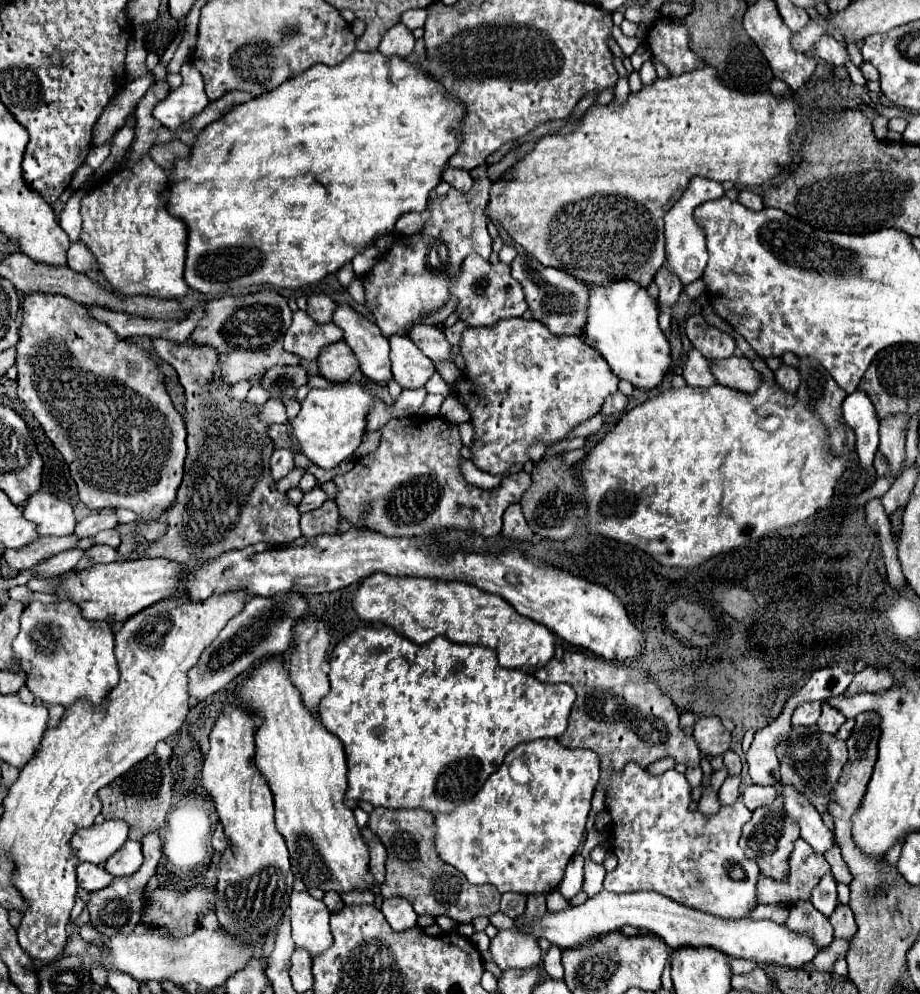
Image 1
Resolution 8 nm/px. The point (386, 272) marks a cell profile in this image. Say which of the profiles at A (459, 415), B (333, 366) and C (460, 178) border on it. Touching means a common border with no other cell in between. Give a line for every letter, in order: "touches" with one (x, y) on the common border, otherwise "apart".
A: apart
B: apart
C: touches (469, 189)

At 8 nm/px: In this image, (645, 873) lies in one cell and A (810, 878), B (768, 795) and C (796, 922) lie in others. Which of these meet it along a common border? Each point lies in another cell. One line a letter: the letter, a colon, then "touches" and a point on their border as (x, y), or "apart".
A: touches (756, 889)
B: touches (745, 805)
C: apart

